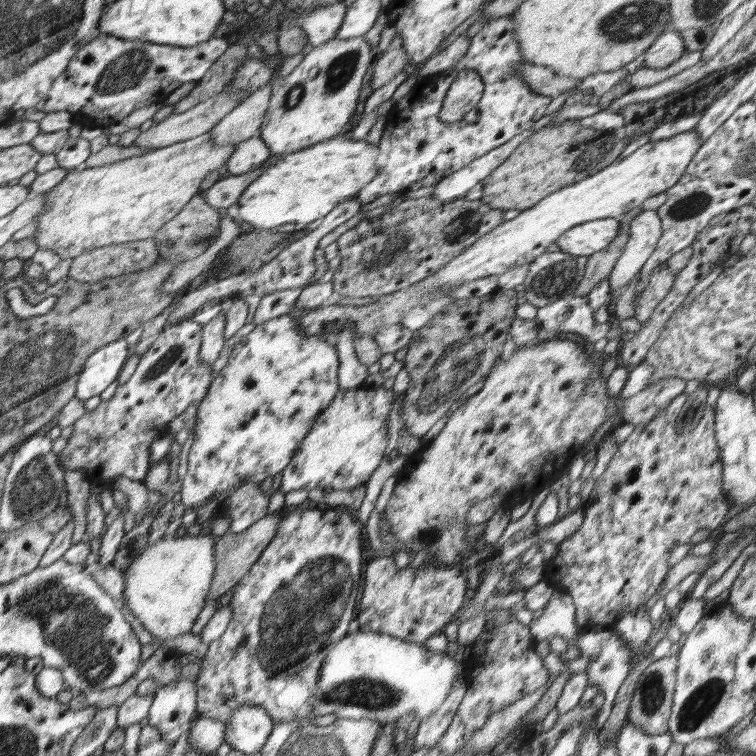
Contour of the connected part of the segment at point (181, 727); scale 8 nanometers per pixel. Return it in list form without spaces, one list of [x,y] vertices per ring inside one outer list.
[[[180,677],[157,690],[147,717],[149,725],[158,729],[164,742],[175,744],[183,734],[189,732],[191,724],[197,717],[196,689],[194,681]]]

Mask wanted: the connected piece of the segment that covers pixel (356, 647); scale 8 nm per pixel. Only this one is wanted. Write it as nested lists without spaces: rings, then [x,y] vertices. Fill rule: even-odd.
[[[359,631],[342,638],[324,657],[317,680],[316,694],[310,698],[310,707],[316,717],[336,715],[338,719],[375,720],[386,725],[404,714],[414,713],[416,718],[432,716],[448,698],[452,683],[463,674],[464,661],[456,663],[445,649],[434,651],[427,642],[408,643],[381,633]]]

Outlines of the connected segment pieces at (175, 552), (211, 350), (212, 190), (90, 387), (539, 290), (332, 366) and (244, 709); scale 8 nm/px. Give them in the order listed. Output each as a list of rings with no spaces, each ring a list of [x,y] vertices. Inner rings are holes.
[[[211,534],[160,539],[148,544],[123,571],[126,606],[156,638],[168,640],[192,633],[192,626],[210,594],[216,566],[215,541]]]
[[[225,309],[218,313],[208,324],[203,325],[199,359],[202,365],[212,367],[225,344]]]
[[[284,154],[272,155],[256,170],[246,174],[230,175],[224,179],[221,178],[204,192],[206,202],[210,206],[224,212],[229,206],[237,202],[242,192],[246,190],[246,187],[260,176],[261,171],[267,170],[284,156]]]
[[[125,337],[95,350],[87,358],[84,370],[79,375],[75,397],[86,401],[100,395],[118,378],[129,357]]]
[[[562,251],[545,252],[543,255],[538,256],[529,264],[523,282],[527,301],[538,308],[542,308],[565,296],[574,295],[578,283],[584,276],[586,263],[587,256],[572,256],[572,254]]]
[[[282,315],[256,325],[249,334],[244,335],[243,339],[236,343],[226,366],[212,379],[205,397],[197,408],[196,425],[193,429],[194,442],[188,454],[188,469],[181,488],[181,503],[185,506],[186,510],[196,511],[199,507],[205,506],[210,501],[210,496],[214,492],[217,493],[218,490],[228,490],[228,496],[230,496],[245,482],[261,483],[268,476],[273,477],[278,472],[282,472],[291,461],[296,447],[302,442],[308,431],[313,428],[314,421],[318,418],[318,415],[332,402],[332,399],[339,391],[339,365],[337,350],[320,335],[307,335],[304,331],[300,330],[297,321],[290,315]]]
[[[240,706],[226,721],[224,742],[246,755],[261,750],[274,726],[273,718],[258,706]]]

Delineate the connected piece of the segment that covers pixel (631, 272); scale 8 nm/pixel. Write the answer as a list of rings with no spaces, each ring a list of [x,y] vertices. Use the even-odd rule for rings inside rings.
[[[642,210],[630,222],[627,245],[623,248],[610,274],[610,305],[622,296],[630,280],[641,272],[644,263],[654,252],[661,235],[662,224],[657,210]]]

